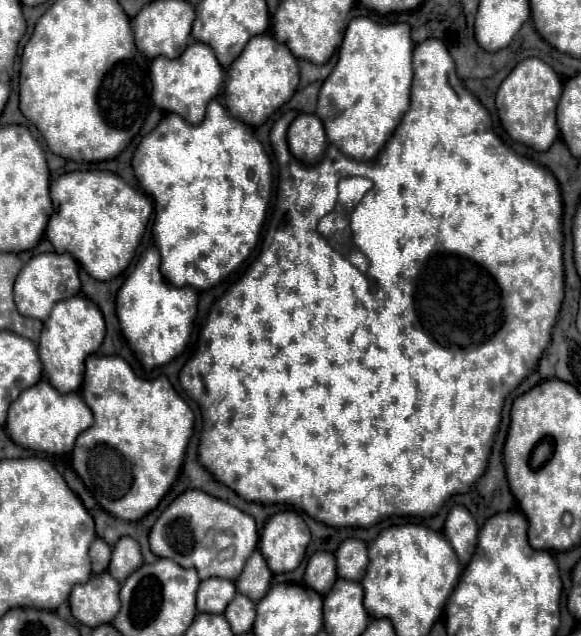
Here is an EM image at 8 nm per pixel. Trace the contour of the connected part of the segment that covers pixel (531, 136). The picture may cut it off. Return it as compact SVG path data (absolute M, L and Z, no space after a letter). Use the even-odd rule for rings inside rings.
M527 58L519 62L497 90L497 112L503 128L515 142L531 146L539 152L547 150L559 136L555 120L559 96L561 80L551 66L547 66L539 58Z

